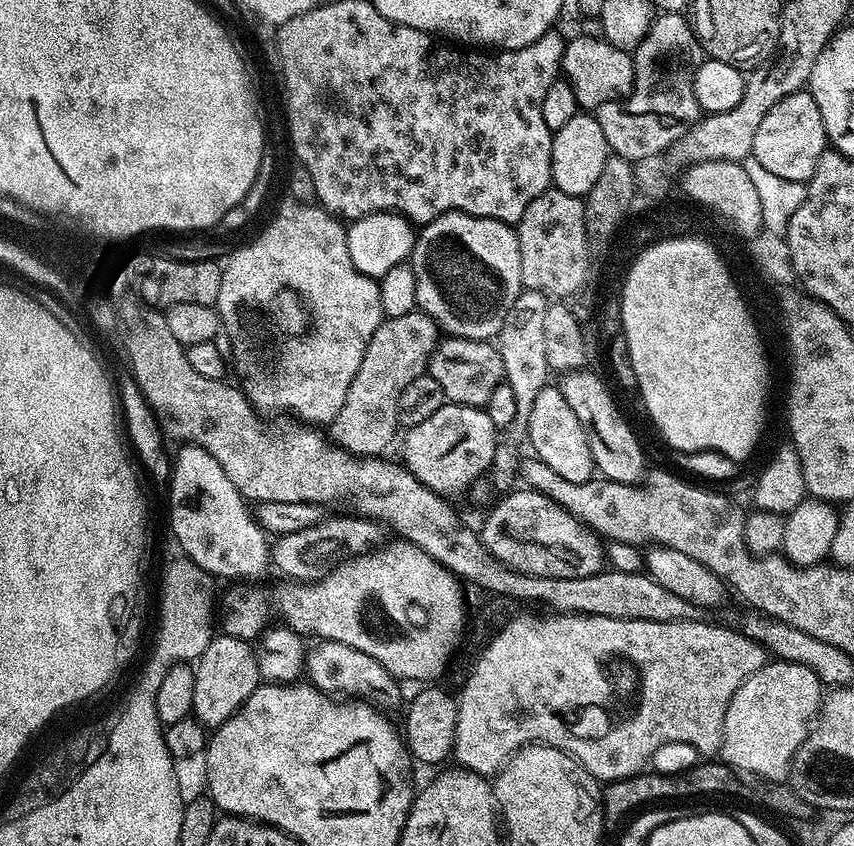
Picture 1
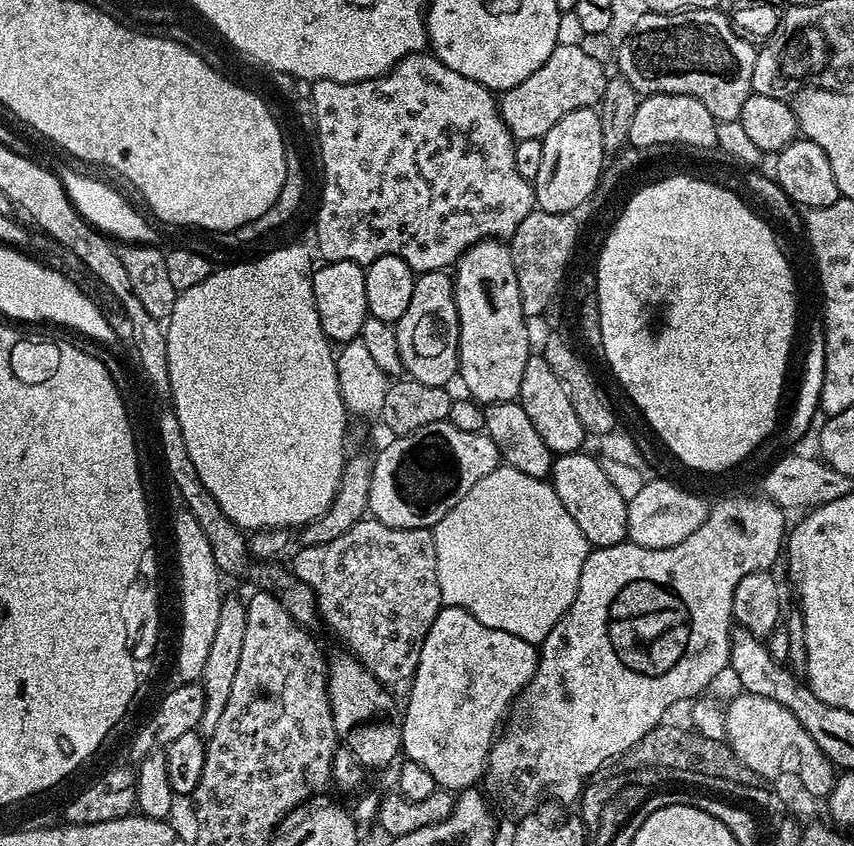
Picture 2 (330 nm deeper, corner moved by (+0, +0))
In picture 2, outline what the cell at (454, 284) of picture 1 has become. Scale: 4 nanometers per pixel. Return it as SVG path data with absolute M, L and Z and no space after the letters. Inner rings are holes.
M447 271L421 272L417 275L414 294L410 298L410 306L406 310L406 314L402 314L402 318L396 321L394 327L396 330L396 349L400 355L400 361L404 364L404 372L407 373L411 379L417 380L418 382L426 382L426 386L438 386L439 388L451 385L451 380L453 379L455 381L457 379L458 369L460 367L460 315L458 314L458 306L456 305L454 280Z

